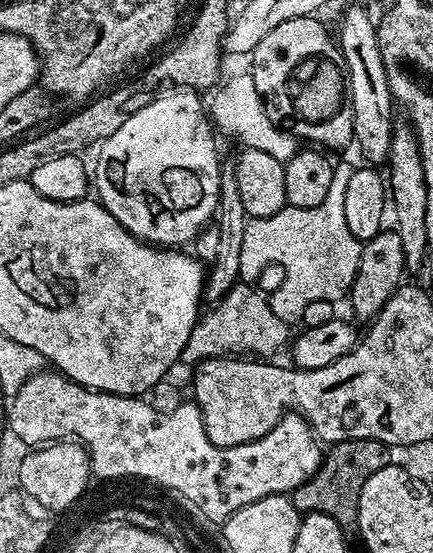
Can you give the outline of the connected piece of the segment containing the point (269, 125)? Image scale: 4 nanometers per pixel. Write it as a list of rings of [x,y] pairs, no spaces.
[[[252,75],[232,76],[225,84],[224,82],[225,80],[211,93],[213,96],[212,104],[210,100],[210,119],[213,129],[221,137],[229,136],[230,139],[237,140],[244,148],[263,150],[273,158],[282,161],[289,160],[298,151],[297,137],[293,136],[291,132],[279,128],[266,114],[264,99],[258,94]]]

